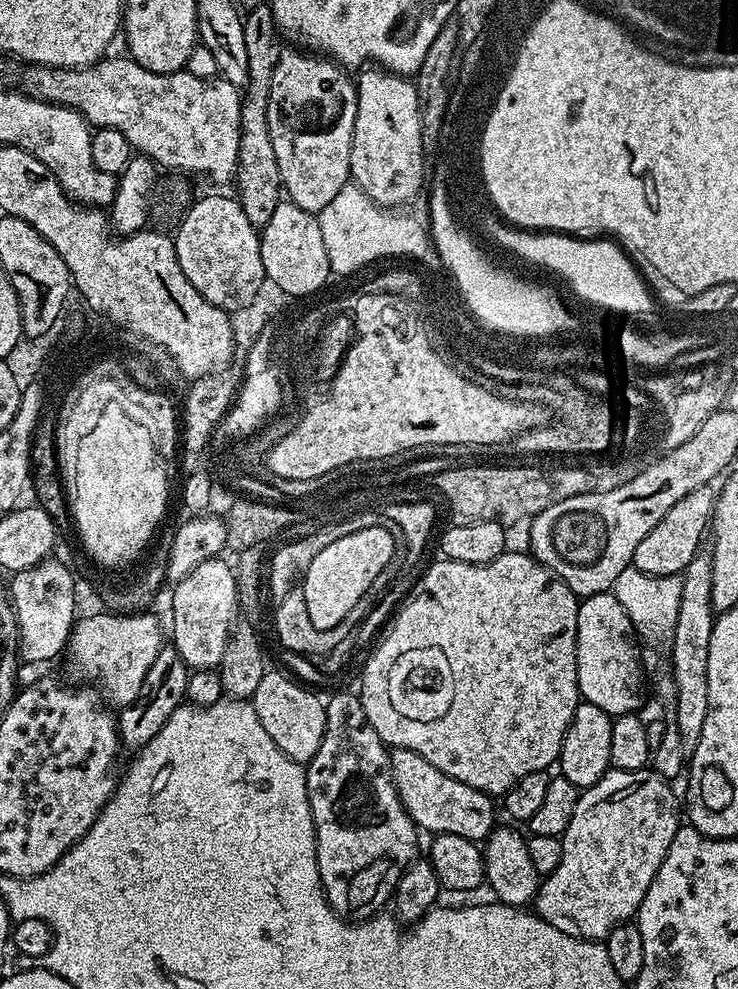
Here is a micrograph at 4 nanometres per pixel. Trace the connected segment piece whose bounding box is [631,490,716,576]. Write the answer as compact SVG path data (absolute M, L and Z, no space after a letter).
M708 490L691 492L682 498L682 502L674 502L670 510L666 510L666 518L638 542L638 550L634 550L631 567L642 570L651 576L680 576L686 566L701 551L700 543L705 543L706 533L712 522L712 507L716 505L716 497Z

